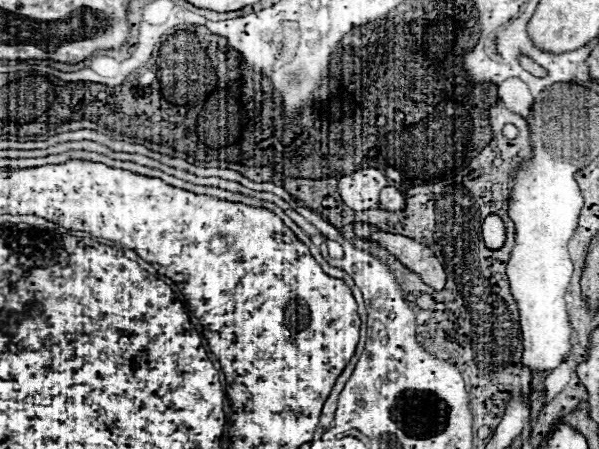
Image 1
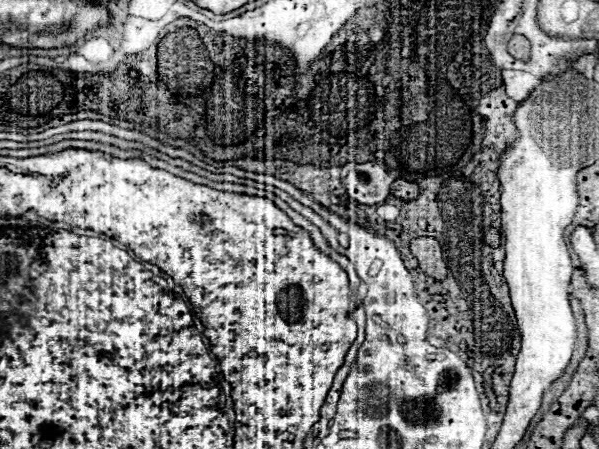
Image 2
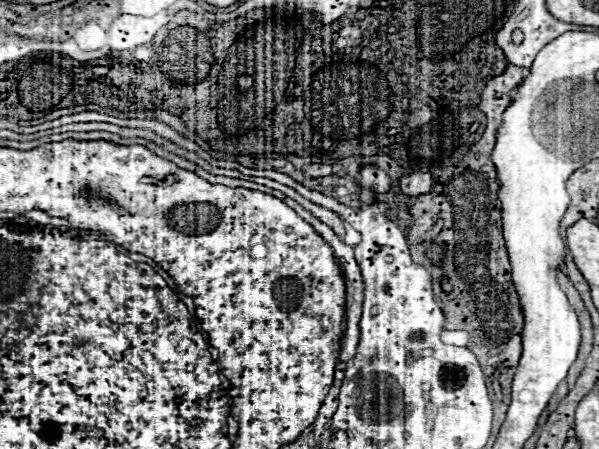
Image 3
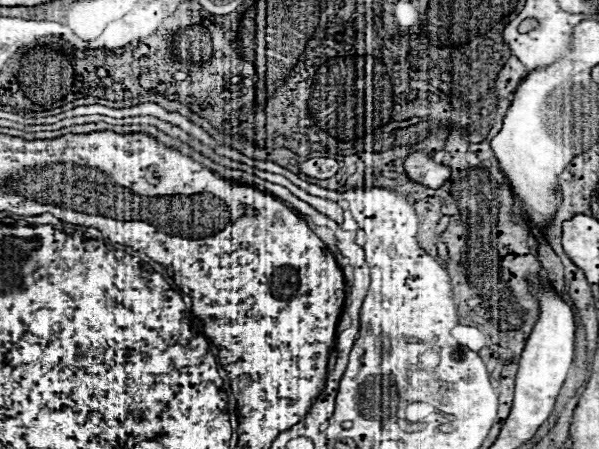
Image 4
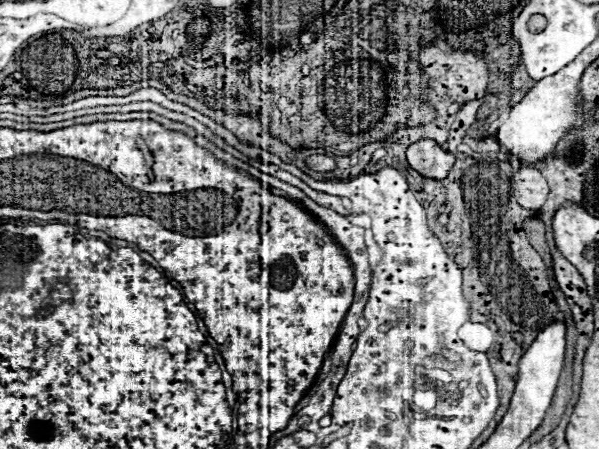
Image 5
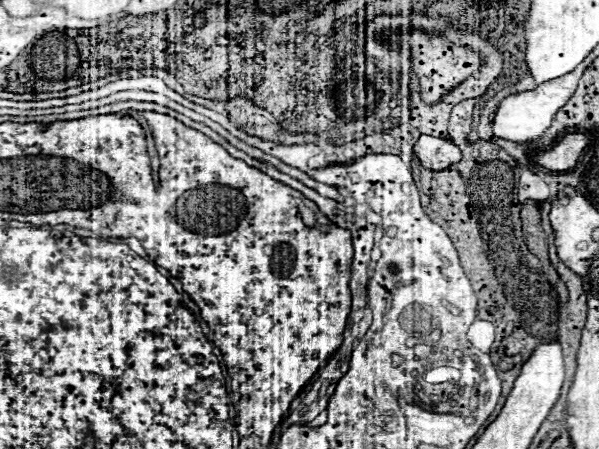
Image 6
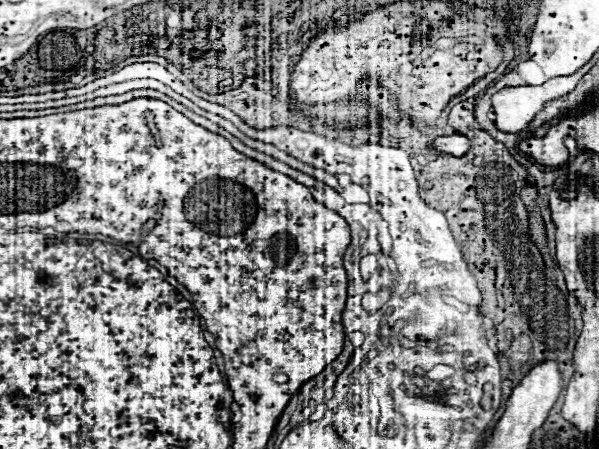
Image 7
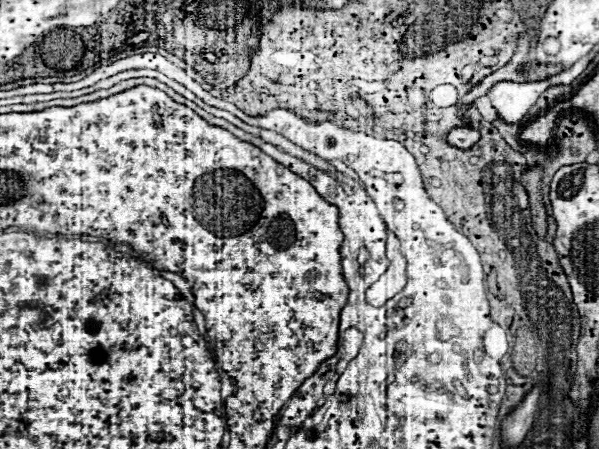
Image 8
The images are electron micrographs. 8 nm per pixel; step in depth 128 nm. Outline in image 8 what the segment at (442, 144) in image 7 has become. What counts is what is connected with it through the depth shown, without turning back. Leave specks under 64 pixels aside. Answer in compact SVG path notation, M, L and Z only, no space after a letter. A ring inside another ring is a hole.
M460 126L460 128L452 128L448 134L448 142L456 148L472 148L476 142L480 140L480 134L476 130L472 130L470 126Z

